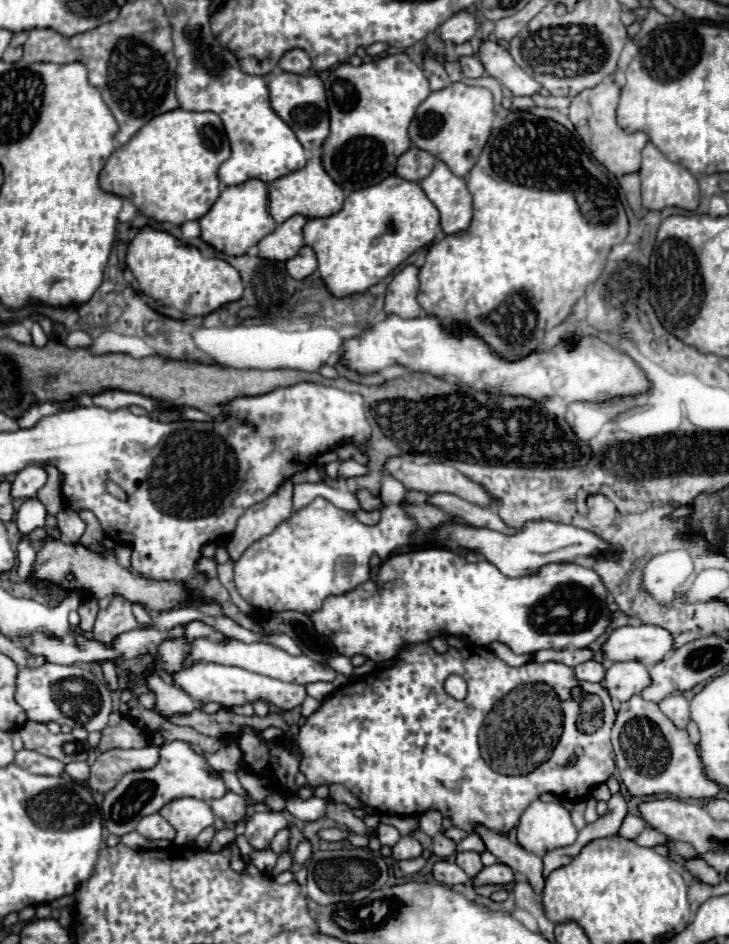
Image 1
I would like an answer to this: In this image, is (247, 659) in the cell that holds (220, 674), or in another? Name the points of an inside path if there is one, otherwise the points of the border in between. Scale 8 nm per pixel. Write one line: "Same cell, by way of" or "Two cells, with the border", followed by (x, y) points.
Two cells, with the border (188, 663), (203, 661), (241, 667), (246, 669), (246, 671), (259, 673), (272, 679), (306, 686)

